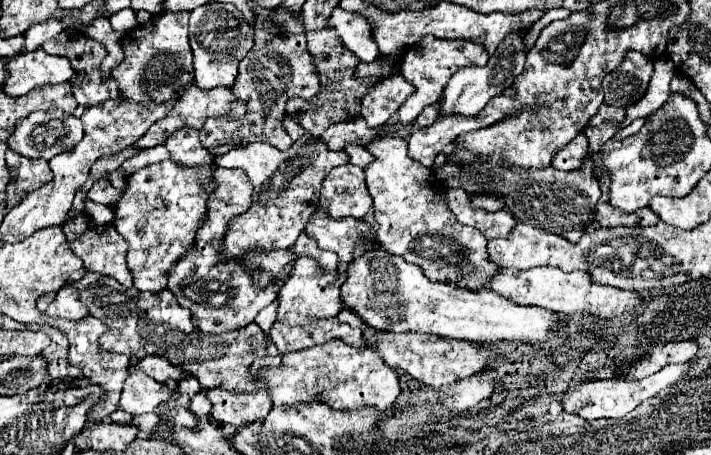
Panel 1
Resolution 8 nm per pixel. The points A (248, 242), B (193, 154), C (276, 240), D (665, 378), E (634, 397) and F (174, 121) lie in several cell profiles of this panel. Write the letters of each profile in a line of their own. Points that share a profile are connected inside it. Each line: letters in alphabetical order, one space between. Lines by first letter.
A C
B
D E
F

